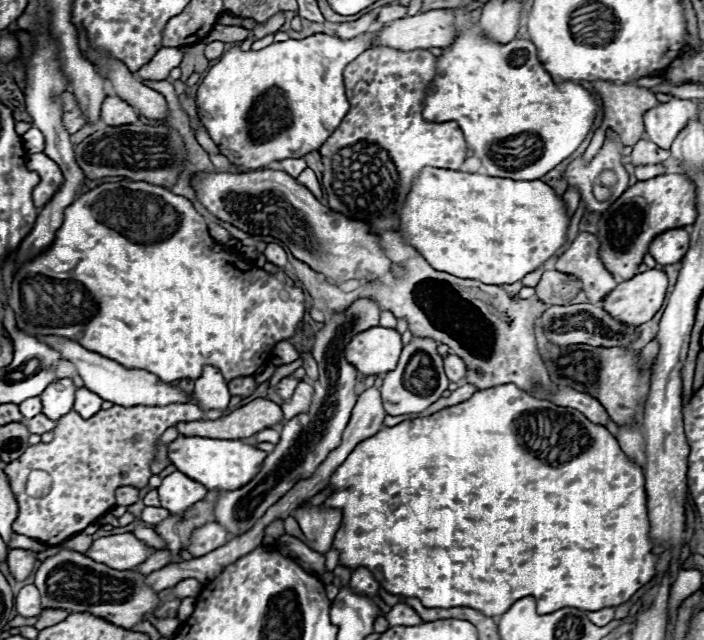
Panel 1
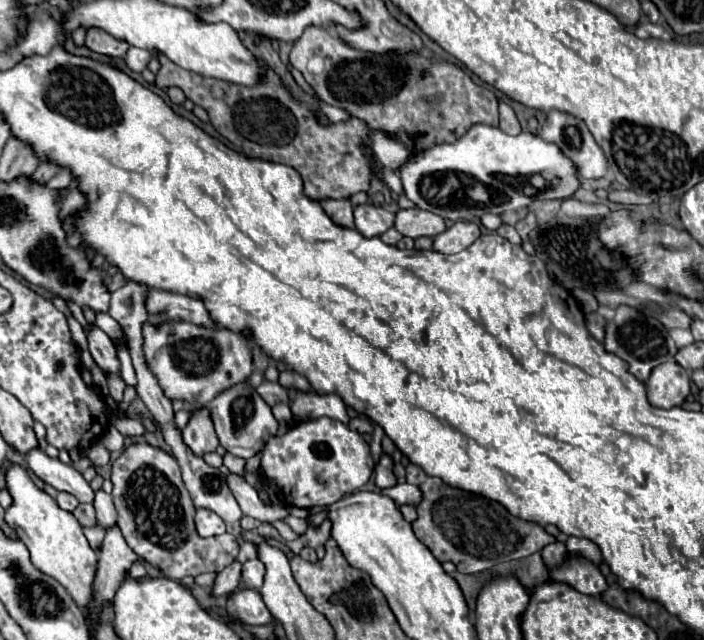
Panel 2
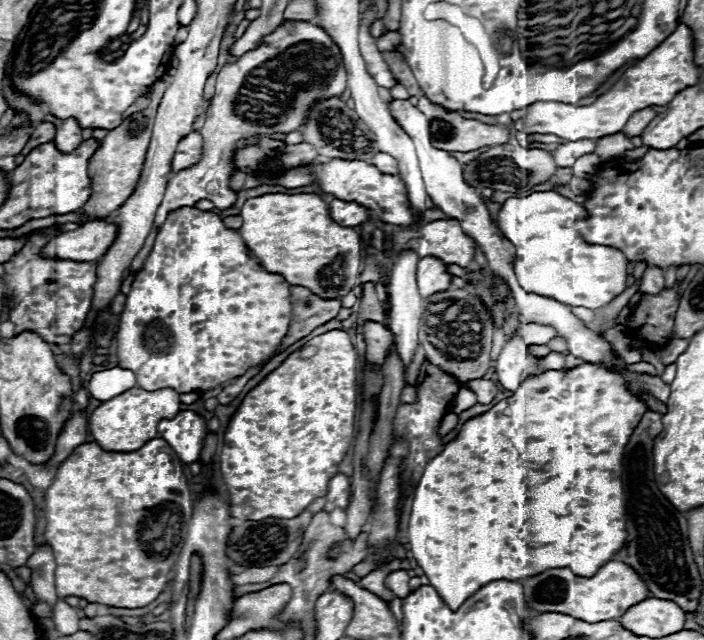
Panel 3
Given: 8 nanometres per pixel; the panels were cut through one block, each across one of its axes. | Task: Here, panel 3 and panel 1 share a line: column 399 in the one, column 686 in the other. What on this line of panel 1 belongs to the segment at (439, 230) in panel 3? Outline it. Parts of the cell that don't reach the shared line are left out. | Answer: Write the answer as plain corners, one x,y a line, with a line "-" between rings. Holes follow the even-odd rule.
684,228
666,230
650,242
650,254
662,266
682,260
686,252
688,252
688,232

